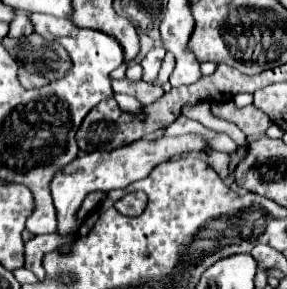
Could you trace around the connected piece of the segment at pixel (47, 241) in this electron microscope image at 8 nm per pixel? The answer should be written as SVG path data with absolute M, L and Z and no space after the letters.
M48 233L48 235L36 235L34 239L30 239L26 243L26 261L24 267L30 269L32 273L44 273L42 269L42 257L52 251L58 249L58 245L72 245L74 243L74 235L60 235L60 233Z

